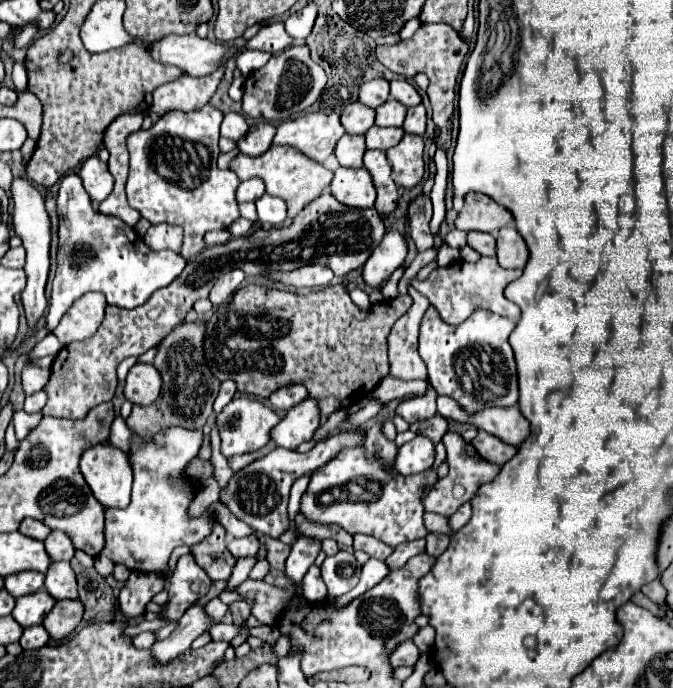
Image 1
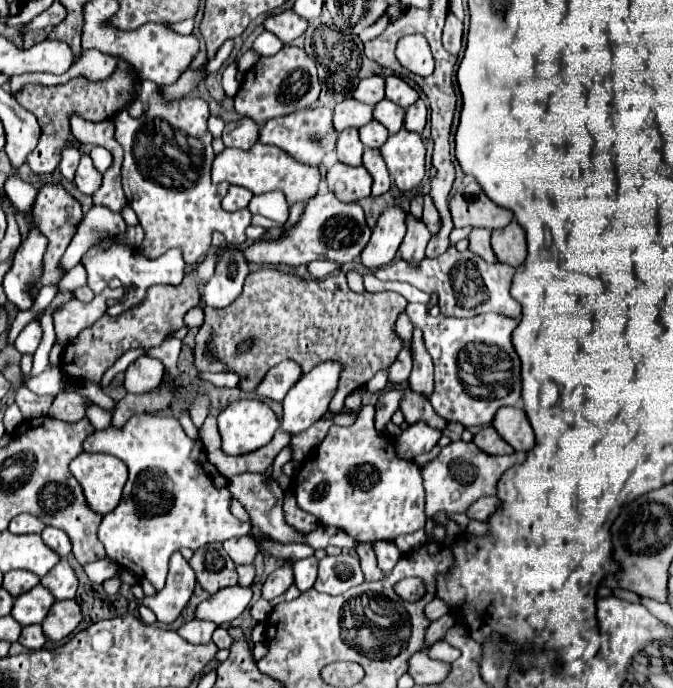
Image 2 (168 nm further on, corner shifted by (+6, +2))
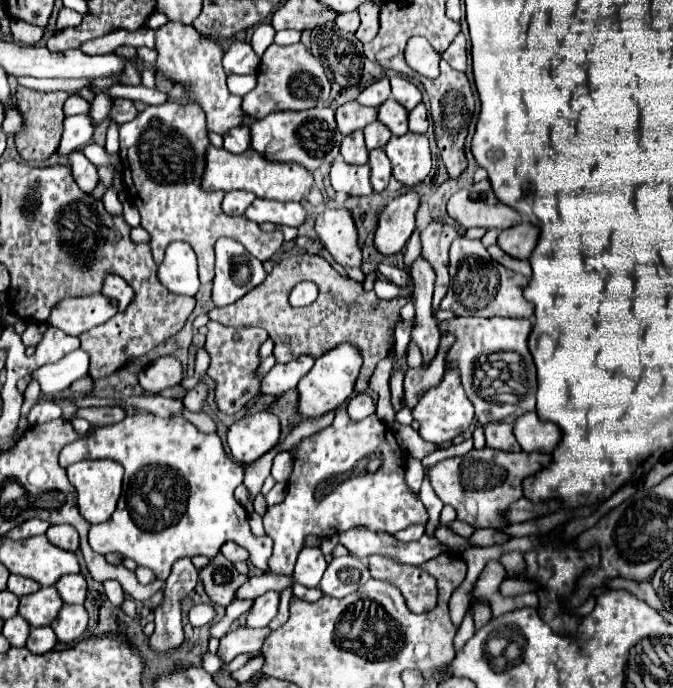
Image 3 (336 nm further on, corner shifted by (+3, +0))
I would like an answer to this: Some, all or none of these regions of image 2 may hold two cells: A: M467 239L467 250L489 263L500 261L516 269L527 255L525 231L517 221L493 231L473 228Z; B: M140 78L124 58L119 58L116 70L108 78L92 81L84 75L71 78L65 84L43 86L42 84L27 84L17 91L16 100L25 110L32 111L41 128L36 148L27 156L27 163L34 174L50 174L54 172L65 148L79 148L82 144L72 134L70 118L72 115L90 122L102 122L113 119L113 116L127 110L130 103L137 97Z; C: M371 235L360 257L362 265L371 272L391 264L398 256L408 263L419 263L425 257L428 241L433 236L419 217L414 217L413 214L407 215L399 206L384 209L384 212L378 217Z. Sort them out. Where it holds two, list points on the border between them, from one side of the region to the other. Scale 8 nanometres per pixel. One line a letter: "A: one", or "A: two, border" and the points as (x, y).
A: two, border (491, 231), (490, 246), (497, 260)
B: one
C: two, border (407, 215), (405, 218), (406, 230), (401, 241), (399, 255)

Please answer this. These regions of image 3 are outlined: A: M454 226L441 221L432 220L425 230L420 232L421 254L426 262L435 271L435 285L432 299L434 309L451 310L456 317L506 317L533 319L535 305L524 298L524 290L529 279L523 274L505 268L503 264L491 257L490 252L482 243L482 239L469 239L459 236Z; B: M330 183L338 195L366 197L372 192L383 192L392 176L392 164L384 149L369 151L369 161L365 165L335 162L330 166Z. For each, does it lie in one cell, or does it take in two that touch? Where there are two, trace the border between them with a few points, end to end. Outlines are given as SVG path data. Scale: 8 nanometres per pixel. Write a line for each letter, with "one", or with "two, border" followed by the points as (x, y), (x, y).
A: two, border (457, 234), (449, 247), (447, 267), (449, 283), (439, 302), (440, 308)
B: two, border (368, 162), (369, 181), (373, 191)

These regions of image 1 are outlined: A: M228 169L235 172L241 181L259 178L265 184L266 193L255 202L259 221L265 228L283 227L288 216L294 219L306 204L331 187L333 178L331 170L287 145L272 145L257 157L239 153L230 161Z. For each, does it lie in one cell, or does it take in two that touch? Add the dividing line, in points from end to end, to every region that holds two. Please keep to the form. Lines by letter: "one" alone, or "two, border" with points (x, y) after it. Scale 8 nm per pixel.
A: two, border (266, 193), (281, 197), (286, 204), (288, 215)

